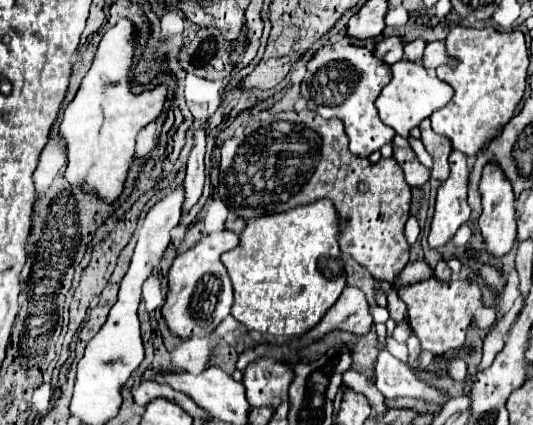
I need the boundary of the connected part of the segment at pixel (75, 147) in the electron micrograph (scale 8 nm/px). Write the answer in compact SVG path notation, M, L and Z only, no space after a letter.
M121 19L103 35L95 61L61 121L61 139L67 145L69 157L65 177L73 179L73 183L77 183L83 191L95 191L107 203L113 203L123 191L123 183L135 155L135 135L161 115L167 99L167 89L163 85L145 89L143 93L133 93L129 67L135 45L135 31L129 19Z

